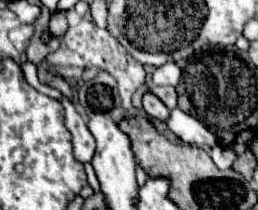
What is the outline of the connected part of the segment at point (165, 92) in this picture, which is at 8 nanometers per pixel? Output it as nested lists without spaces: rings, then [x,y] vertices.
[[[151,84],[149,90],[151,90],[169,110],[173,110],[173,108],[177,106],[177,92],[175,92],[173,86],[153,86],[153,84]]]

